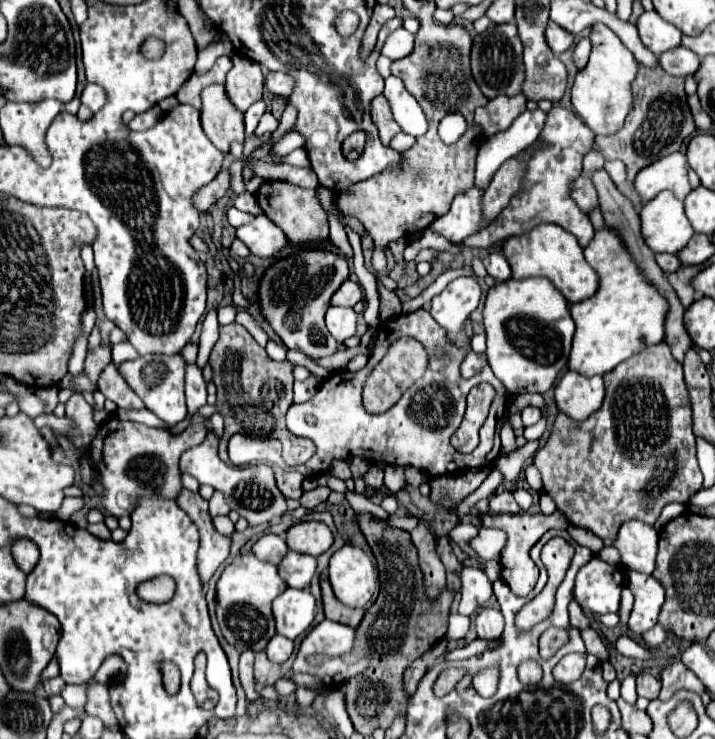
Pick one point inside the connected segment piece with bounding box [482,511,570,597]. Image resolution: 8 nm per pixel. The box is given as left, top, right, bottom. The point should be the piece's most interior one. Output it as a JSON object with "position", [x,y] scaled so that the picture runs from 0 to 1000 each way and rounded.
{"position":[724,771]}

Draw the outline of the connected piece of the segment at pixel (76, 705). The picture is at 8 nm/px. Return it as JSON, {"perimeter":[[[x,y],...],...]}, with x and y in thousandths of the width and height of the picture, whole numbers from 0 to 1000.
{"perimeter":[[[92,927],[84,938],[101,959],[112,962],[112,970],[117,968],[117,951],[120,951],[120,927]]]}

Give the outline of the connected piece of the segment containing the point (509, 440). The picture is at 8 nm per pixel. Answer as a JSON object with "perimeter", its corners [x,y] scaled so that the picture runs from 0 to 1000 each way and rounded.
{"perimeter":[[[705,562],[705,567],[702,567],[699,591],[702,591],[702,605],[708,605],[710,613],[722,608],[722,602],[719,602],[719,581],[716,581],[716,575],[713,575],[713,562]]]}

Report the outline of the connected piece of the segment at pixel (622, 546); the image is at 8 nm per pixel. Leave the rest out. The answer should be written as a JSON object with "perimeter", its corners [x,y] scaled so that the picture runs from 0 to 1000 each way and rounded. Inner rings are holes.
{"perimeter":[[[878,705],[867,713],[859,740],[864,743],[873,767],[909,778],[917,767],[920,719],[915,716],[915,710]]]}

